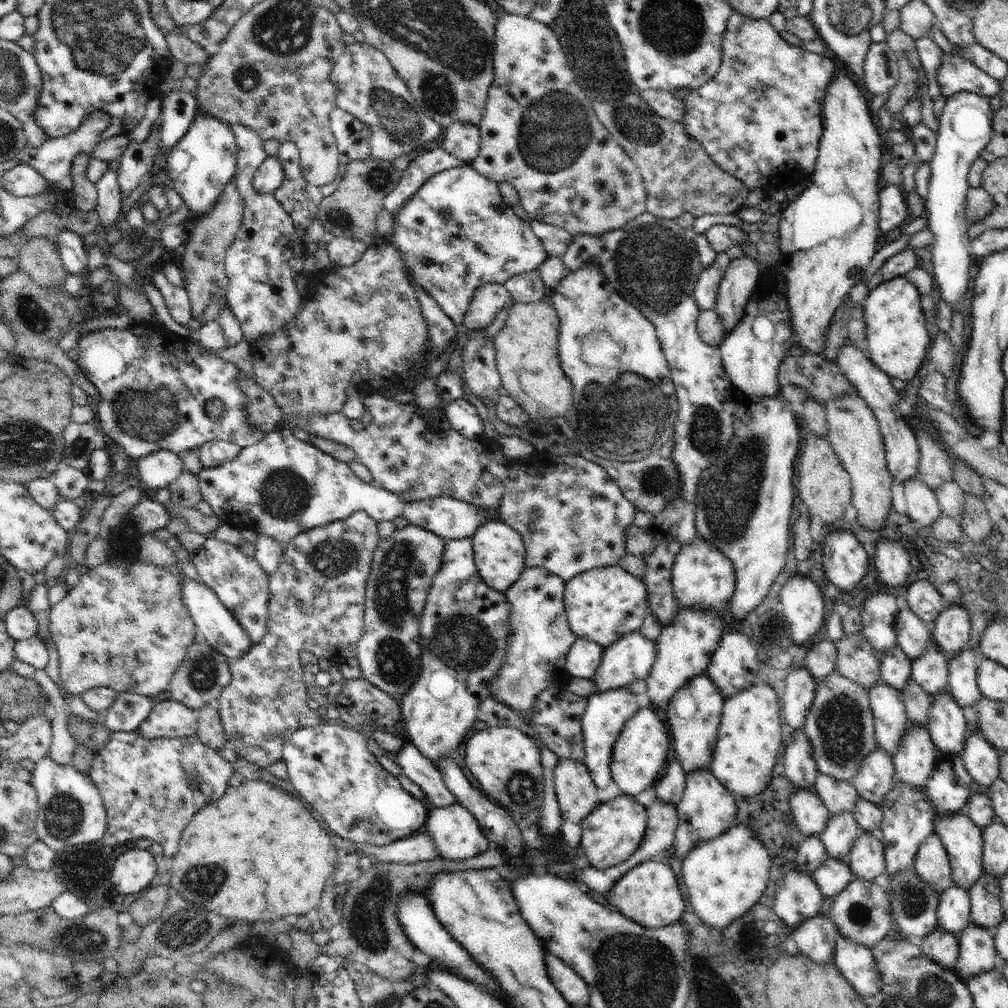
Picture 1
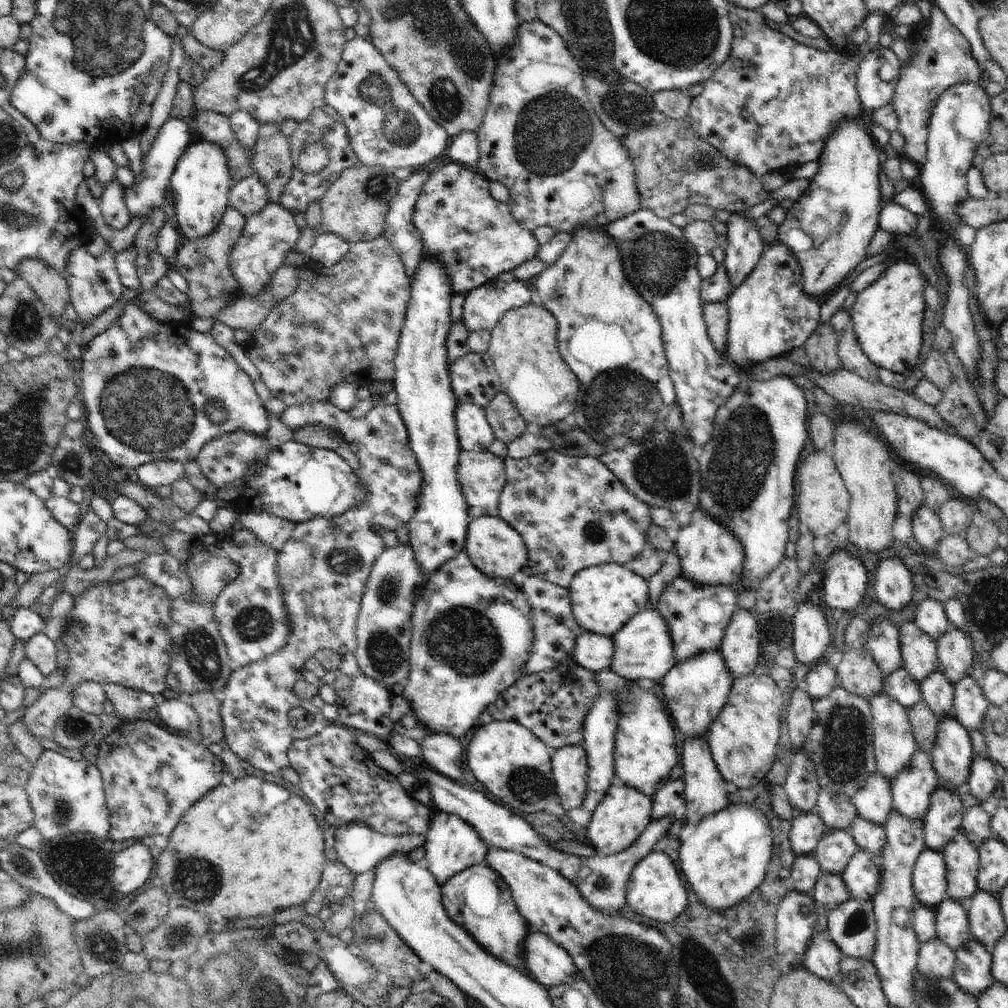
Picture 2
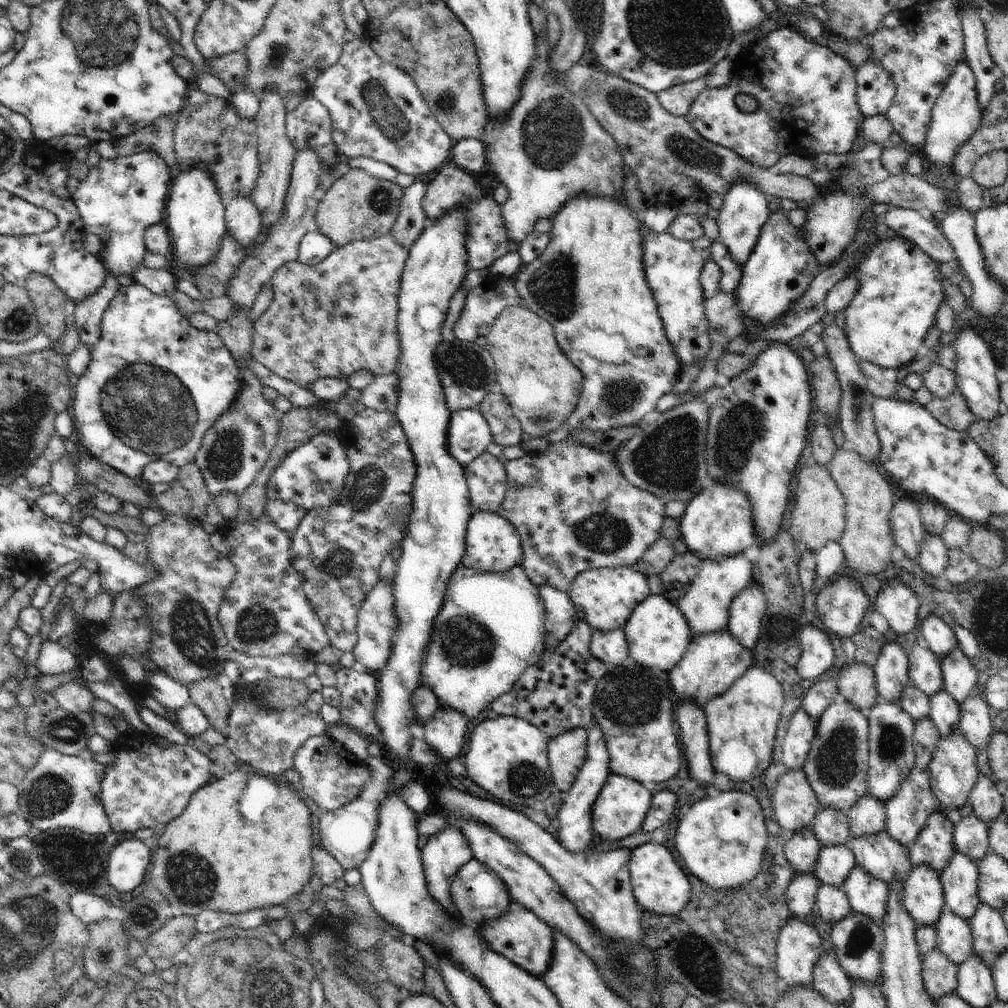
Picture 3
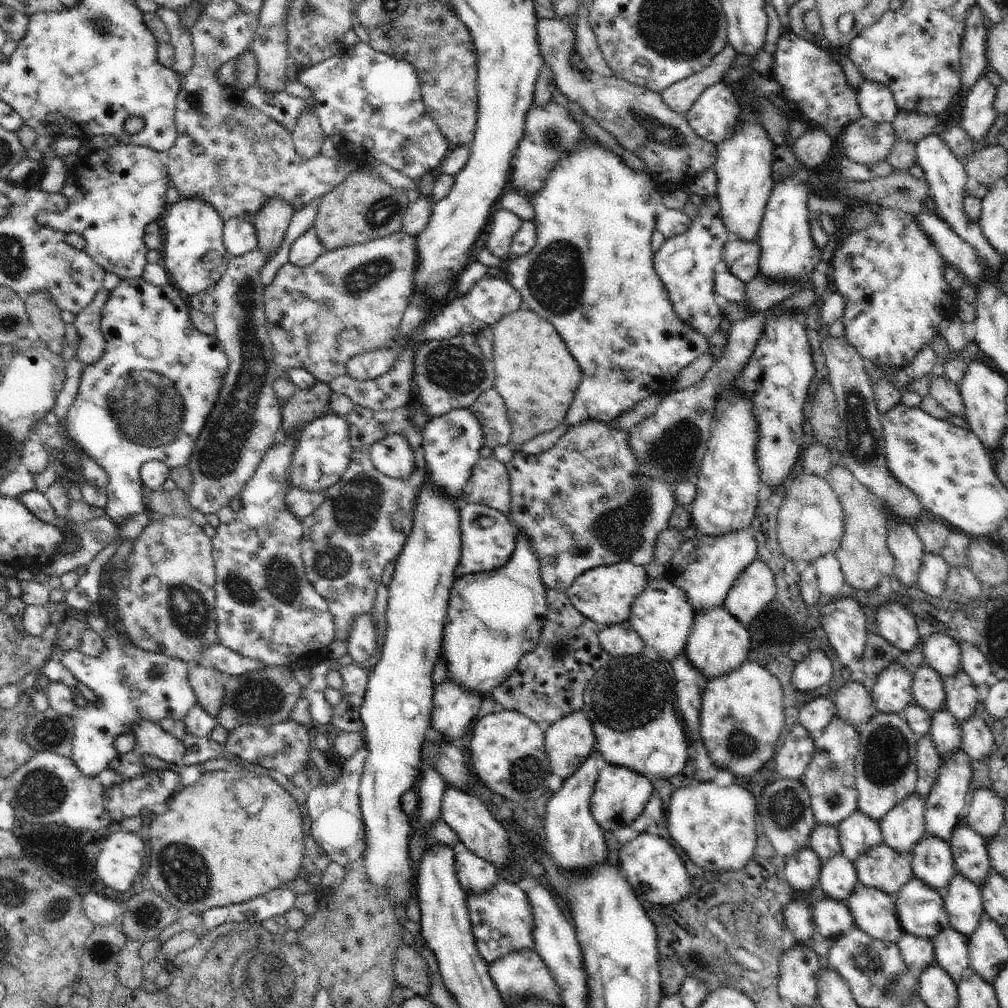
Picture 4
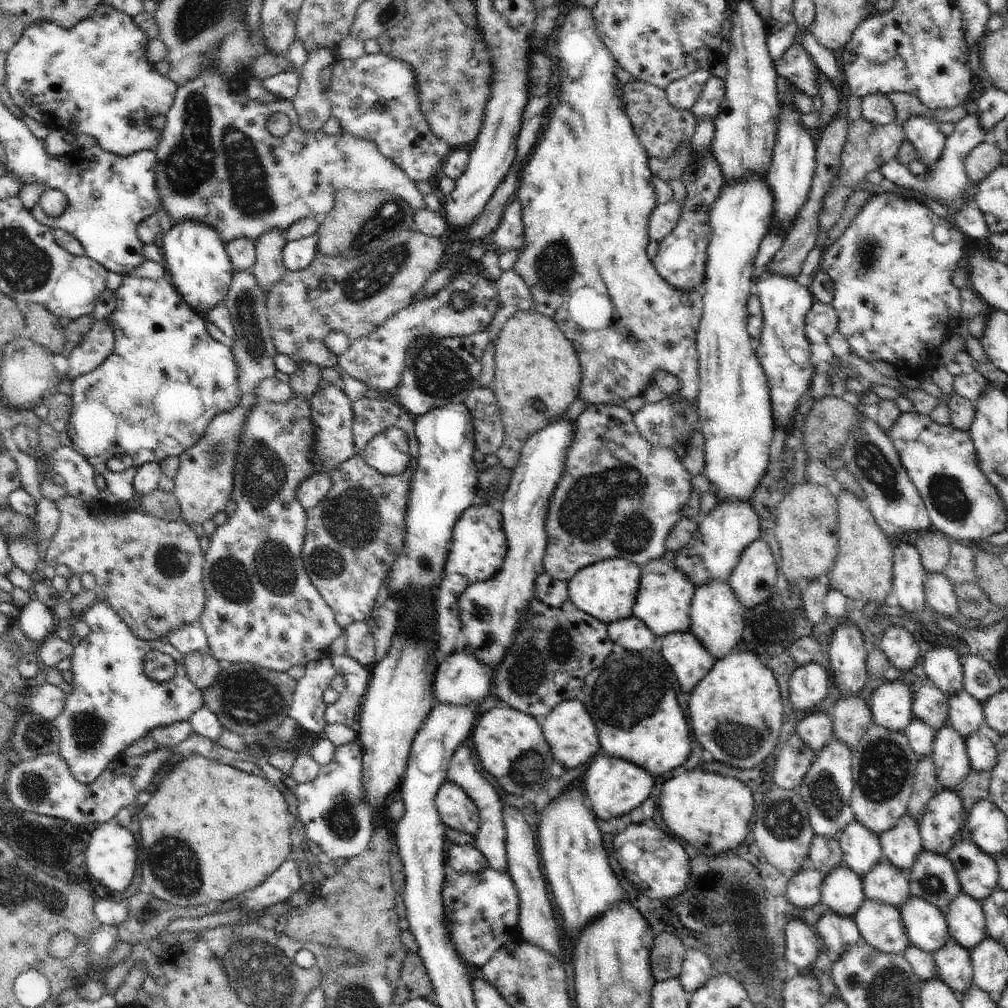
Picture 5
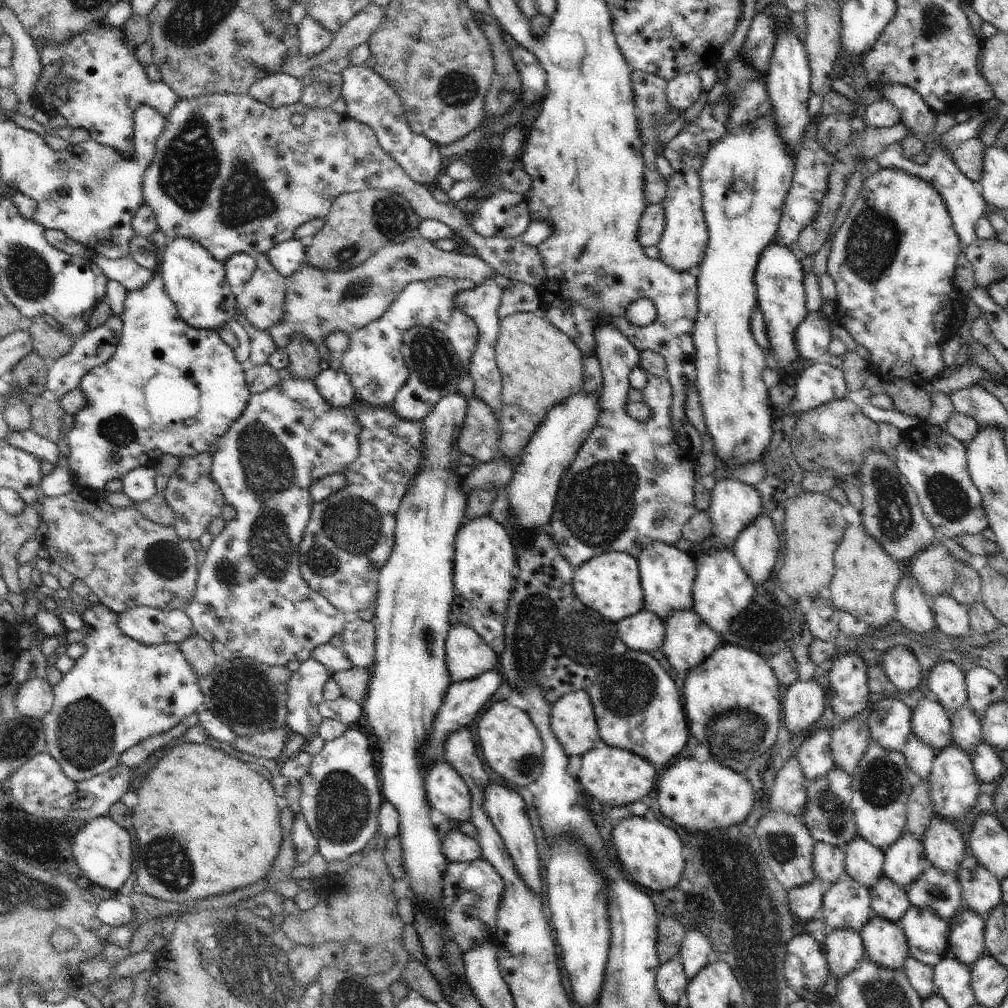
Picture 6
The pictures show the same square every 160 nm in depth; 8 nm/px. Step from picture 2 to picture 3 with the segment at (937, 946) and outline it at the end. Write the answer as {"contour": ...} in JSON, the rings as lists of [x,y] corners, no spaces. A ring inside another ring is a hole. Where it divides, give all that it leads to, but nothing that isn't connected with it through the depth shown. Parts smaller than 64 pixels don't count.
{"contour":[[[934,948],[923,958],[921,976],[926,992],[933,1001],[940,1000],[946,994],[955,993],[958,986],[956,966],[948,956],[944,956],[938,948]]]}

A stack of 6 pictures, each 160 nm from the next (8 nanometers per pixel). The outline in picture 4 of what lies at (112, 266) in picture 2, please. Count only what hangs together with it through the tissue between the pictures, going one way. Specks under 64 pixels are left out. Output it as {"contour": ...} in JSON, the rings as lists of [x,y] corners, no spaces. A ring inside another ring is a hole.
{"contour":[[[100,288],[92,303],[74,320],[73,326],[80,340],[76,357],[86,365],[93,364],[104,353],[106,342],[100,329],[101,313],[109,297],[110,292]]]}

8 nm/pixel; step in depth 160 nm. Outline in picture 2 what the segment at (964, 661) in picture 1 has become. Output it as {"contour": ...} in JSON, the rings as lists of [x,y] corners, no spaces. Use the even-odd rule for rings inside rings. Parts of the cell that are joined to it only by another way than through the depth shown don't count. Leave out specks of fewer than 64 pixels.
{"contour":[[[970,674],[958,680],[954,686],[953,715],[966,729],[981,730],[980,724],[991,703],[984,695],[979,682]]]}

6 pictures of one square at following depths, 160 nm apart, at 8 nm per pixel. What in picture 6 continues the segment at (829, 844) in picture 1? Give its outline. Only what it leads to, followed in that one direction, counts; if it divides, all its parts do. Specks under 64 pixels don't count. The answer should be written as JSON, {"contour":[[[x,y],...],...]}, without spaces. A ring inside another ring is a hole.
{"contour":[[[845,874],[823,894],[819,913],[828,930],[852,929],[858,932],[873,914],[870,889]]]}

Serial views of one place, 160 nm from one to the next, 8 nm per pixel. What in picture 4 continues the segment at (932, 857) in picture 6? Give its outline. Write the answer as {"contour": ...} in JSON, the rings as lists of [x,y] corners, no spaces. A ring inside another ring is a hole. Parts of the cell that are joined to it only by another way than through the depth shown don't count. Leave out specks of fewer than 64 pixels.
{"contour":[[[960,750],[954,756],[946,756],[946,758],[941,756],[941,760],[942,766],[938,770],[938,778],[936,778],[932,790],[926,798],[926,804],[924,804],[924,808],[926,808],[924,810],[924,832],[926,838],[934,836],[944,842],[950,842],[954,830],[959,826],[961,816],[964,814],[966,793],[972,784],[972,759],[966,752]]]}

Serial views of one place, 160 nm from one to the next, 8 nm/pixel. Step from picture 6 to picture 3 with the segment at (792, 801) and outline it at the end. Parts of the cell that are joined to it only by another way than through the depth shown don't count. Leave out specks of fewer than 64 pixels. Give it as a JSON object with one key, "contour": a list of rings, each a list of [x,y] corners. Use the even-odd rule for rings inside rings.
{"contour":[[[802,706],[792,715],[783,740],[782,762],[788,770],[802,769],[816,736],[817,721]]]}

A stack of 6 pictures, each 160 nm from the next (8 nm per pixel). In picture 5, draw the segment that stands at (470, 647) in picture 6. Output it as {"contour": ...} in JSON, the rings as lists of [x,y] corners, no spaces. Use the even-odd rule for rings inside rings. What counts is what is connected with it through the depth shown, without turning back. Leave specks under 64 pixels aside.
{"contour":[[[468,648],[458,652],[454,650],[448,660],[444,660],[434,676],[434,694],[441,704],[456,704],[456,706],[472,706],[472,704],[480,704],[484,702],[486,694],[490,692],[490,684],[492,684],[492,674],[496,671],[492,670],[494,666],[488,664],[480,664],[480,660],[476,656],[472,656],[472,652],[468,652]]]}

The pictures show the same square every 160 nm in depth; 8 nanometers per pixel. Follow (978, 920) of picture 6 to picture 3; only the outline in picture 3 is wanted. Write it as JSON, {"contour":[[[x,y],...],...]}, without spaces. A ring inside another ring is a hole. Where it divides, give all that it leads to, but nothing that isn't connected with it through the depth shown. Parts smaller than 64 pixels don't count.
{"contour":[[[958,851],[940,874],[945,907],[964,920],[970,920],[980,908],[981,901],[977,892],[978,878],[979,866]]]}

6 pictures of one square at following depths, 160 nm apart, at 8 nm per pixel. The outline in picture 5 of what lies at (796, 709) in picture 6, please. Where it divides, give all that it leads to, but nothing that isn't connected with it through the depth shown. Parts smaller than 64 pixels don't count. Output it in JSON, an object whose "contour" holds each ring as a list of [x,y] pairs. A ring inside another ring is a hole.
{"contour":[[[819,661],[798,668],[789,682],[789,700],[794,710],[810,711],[827,699],[831,675]]]}

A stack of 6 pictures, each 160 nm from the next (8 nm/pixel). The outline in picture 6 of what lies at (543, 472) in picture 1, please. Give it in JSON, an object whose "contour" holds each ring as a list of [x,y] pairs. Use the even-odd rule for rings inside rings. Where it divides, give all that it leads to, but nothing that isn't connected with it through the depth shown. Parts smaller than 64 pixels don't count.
{"contour":[[[611,324],[600,325],[596,329],[595,341],[595,356],[603,374],[603,389],[597,400],[599,415],[570,468],[562,477],[553,515],[546,526],[558,552],[575,569],[592,557],[614,551],[638,558],[643,548],[655,541],[674,547],[681,538],[684,524],[697,513],[693,489],[697,481],[694,471],[697,456],[692,449],[682,448],[676,442],[676,433],[671,429],[669,410],[673,392],[669,379],[649,374],[641,400],[648,405],[652,414],[645,423],[636,420],[628,414],[626,405],[629,402],[628,391],[631,389],[629,374],[632,367],[640,362],[639,350]]]}

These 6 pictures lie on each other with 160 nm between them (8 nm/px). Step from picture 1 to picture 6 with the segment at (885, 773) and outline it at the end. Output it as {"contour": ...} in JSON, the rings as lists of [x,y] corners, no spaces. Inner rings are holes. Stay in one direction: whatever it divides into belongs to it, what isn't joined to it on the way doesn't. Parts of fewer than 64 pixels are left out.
{"contour":[[[856,835],[846,846],[845,875],[870,888],[883,875],[884,849]]]}

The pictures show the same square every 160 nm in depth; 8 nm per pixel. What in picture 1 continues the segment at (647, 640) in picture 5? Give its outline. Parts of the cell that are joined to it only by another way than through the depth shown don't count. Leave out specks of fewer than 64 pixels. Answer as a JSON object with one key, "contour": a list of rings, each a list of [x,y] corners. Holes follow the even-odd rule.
{"contour":[[[577,638],[568,651],[565,670],[572,676],[591,680],[600,664],[604,649],[594,641]]]}

